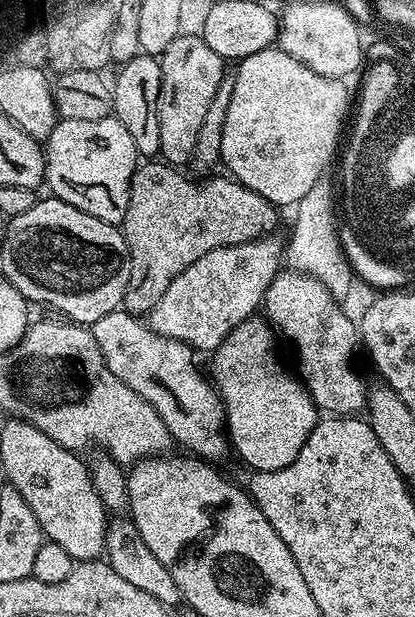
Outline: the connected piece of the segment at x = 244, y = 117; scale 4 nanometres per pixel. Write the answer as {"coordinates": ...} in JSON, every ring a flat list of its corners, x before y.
{"coordinates":[[272,46,265,50,257,50,257,54,253,54,249,58,238,61,237,75,235,76,235,85,233,86,233,98,229,101,229,114,225,114,225,130,221,134,221,164,234,179,243,184,249,190,253,190,257,194,261,194,261,198,265,198,276,206,282,204,298,205,301,198,305,198,305,194,309,194,309,190,313,190,313,186,320,183,324,179,323,171,332,164,337,156,337,149,341,144,341,136,339,140,339,131,343,128,343,115,347,112,347,88,343,80,330,80,321,74,317,74,313,70,309,70,309,66,305,66,301,62,297,62,297,58,293,58,289,54,285,54,282,48]]}

